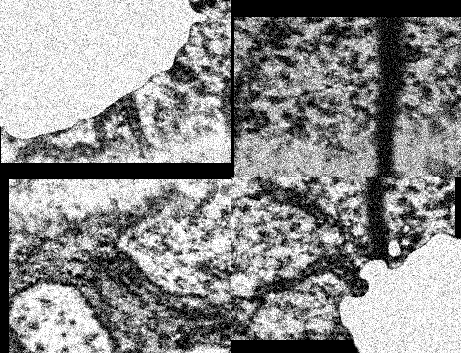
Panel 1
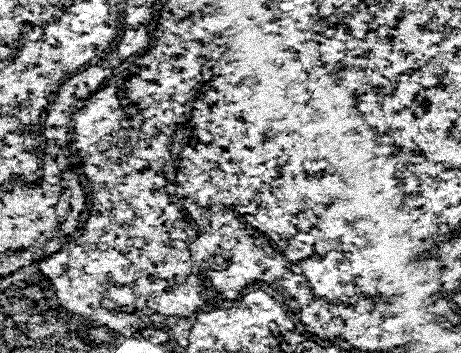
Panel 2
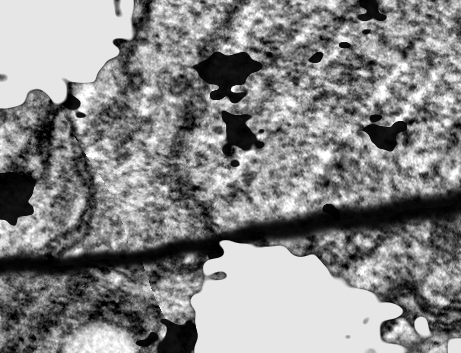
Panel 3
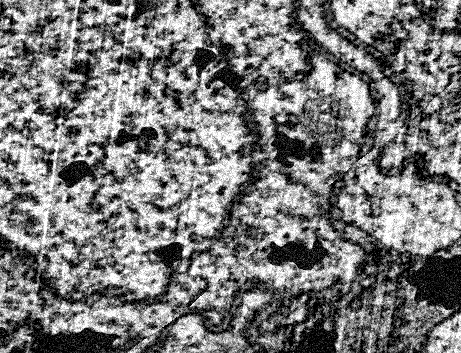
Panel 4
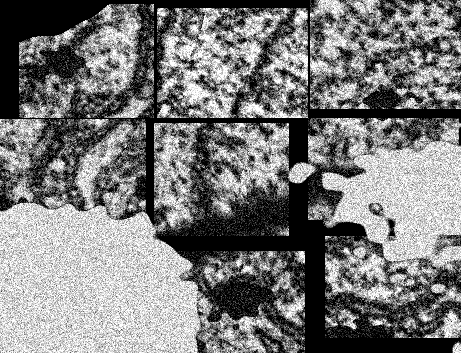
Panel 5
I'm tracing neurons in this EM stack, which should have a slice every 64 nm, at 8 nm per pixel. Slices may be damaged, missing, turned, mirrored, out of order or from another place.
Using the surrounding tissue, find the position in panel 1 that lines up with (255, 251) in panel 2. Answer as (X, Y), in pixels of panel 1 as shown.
(319, 228)

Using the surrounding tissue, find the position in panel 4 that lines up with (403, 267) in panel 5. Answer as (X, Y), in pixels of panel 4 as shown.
(75, 310)

